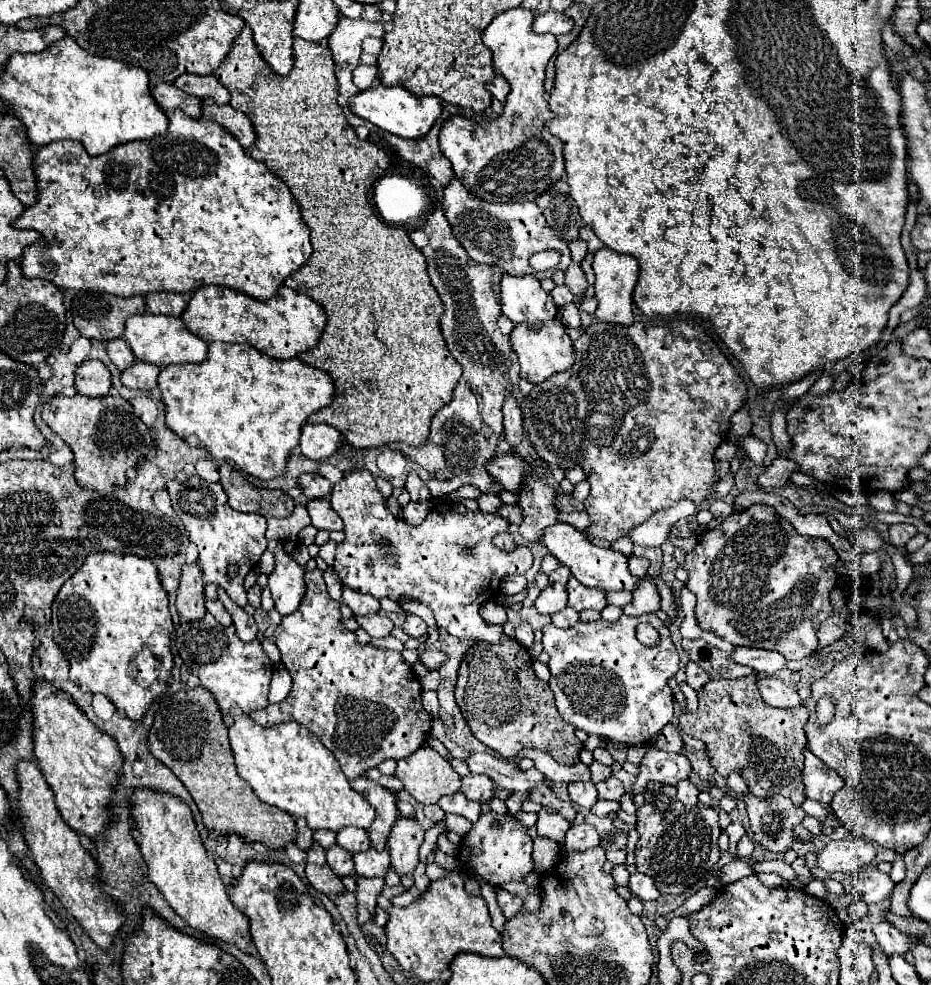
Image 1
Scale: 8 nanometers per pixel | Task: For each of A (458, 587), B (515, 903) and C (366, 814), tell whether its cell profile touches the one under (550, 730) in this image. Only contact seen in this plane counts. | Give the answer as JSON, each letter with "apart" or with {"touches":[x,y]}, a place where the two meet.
{"A":{"touches":[490,643]},"B":"apart","C":"apart"}

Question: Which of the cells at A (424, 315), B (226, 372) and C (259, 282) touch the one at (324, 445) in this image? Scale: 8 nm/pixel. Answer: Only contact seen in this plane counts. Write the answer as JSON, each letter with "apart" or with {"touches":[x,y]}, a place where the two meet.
{"A":{"touches":[331,426]},"B":{"touches":[300,433]},"C":"apart"}

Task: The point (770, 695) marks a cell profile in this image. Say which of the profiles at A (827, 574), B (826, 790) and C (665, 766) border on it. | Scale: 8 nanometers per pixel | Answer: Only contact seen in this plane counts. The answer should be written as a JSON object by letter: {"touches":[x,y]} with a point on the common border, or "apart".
{"A":"apart","B":"apart","C":"apart"}

